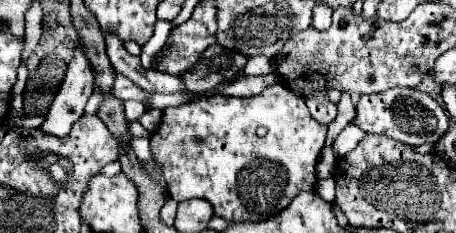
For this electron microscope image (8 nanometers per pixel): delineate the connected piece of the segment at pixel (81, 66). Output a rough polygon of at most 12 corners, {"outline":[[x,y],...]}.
{"outline":[[82,47],[44,117],[42,131],[64,137],[94,93]]}

